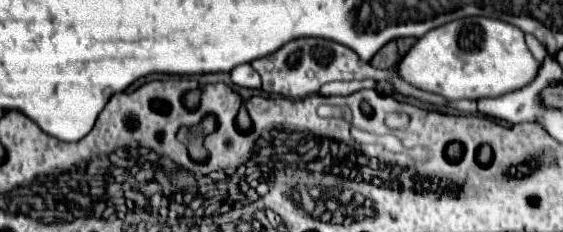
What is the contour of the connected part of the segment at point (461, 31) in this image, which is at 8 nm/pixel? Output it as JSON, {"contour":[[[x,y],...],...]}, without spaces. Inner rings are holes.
{"contour":[[[494,18],[454,20],[430,30],[414,42],[398,64],[398,74],[414,88],[436,92],[448,100],[494,98],[526,86],[540,68],[524,44],[524,32]]]}

